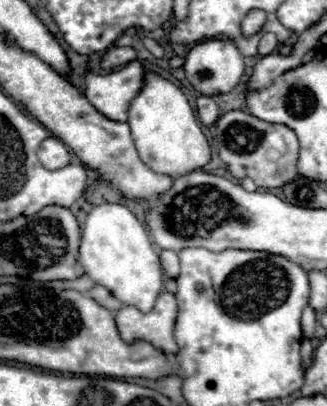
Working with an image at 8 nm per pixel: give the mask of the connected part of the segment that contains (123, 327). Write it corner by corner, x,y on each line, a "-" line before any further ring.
161,292
151,312
139,312
135,306
125,306
115,314
119,334
125,342
145,340
167,354
179,352
179,346
173,338
175,318
177,300
171,292

